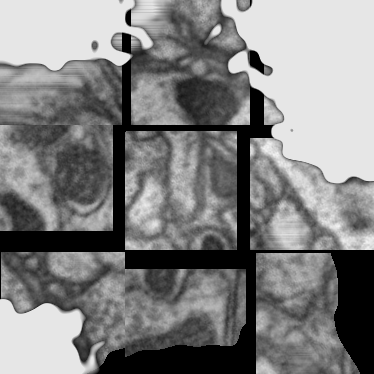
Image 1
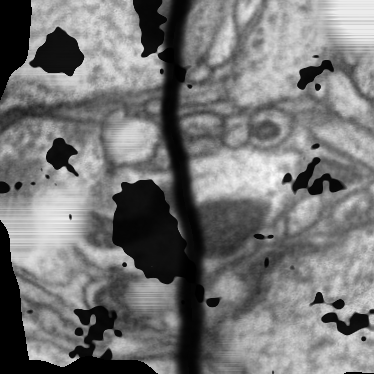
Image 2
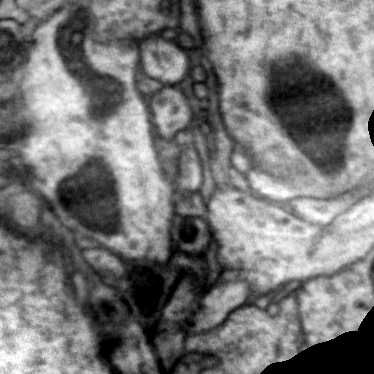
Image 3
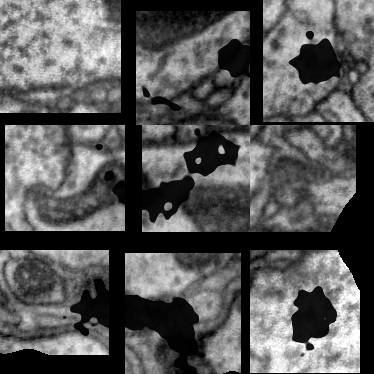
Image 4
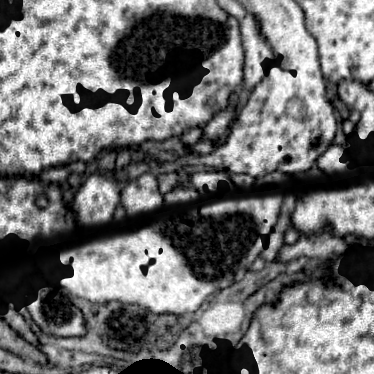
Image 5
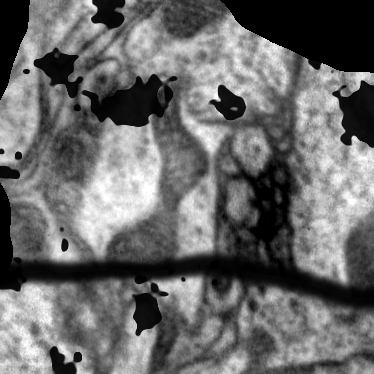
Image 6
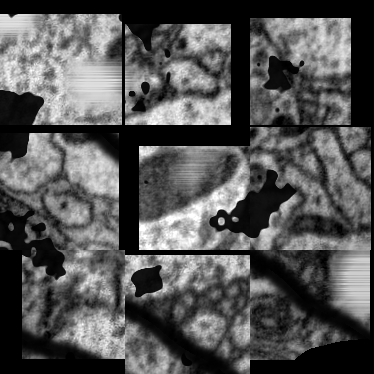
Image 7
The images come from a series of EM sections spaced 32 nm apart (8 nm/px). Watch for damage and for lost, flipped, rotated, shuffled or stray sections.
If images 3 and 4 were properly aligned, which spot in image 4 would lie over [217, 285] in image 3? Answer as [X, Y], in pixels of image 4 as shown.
[326, 117]

